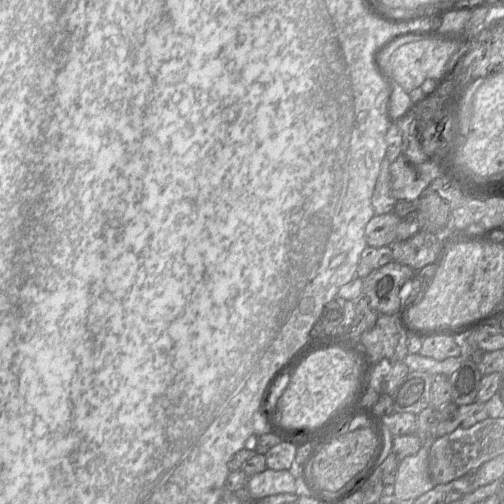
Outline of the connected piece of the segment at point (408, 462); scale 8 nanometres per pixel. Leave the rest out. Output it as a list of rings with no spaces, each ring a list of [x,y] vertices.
[[[421,446],[416,454],[399,461],[393,500],[412,502],[434,487],[429,473],[429,448]]]

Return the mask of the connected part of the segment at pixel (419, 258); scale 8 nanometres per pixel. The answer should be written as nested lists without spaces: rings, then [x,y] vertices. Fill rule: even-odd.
[[[419,231],[403,241],[394,241],[390,246],[392,260],[419,271],[438,262],[439,233]]]

